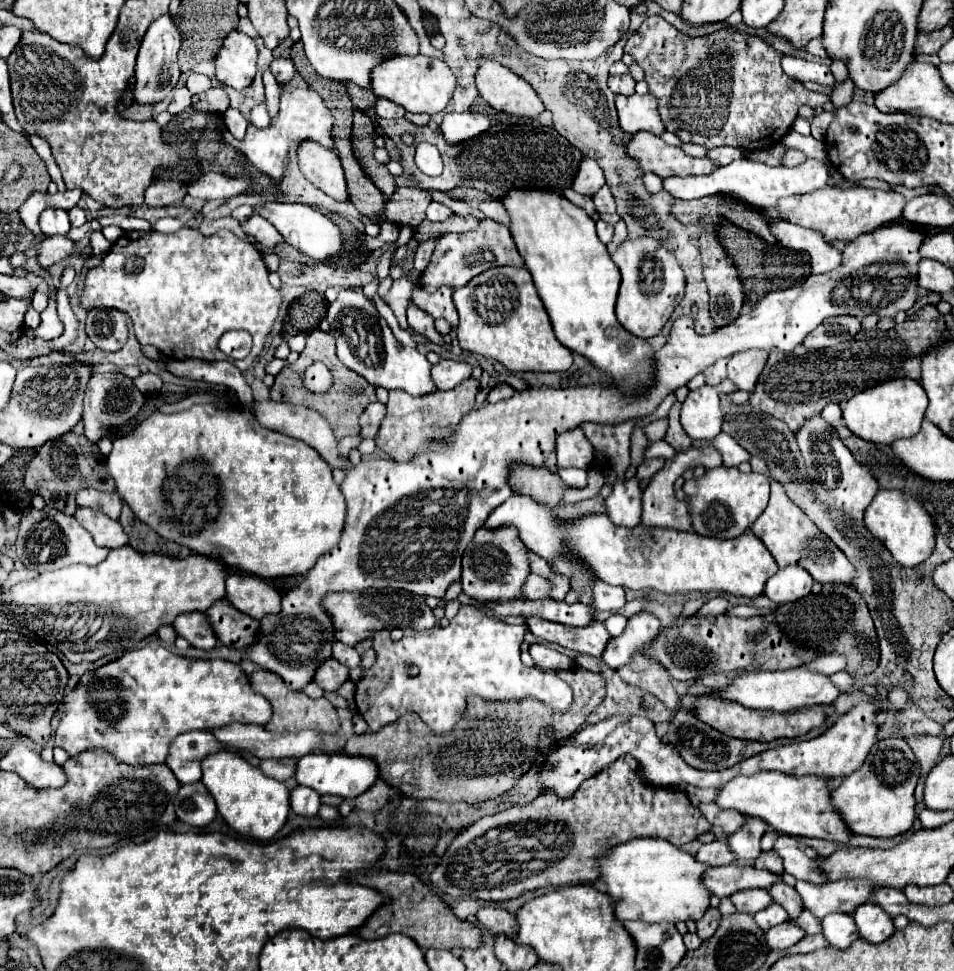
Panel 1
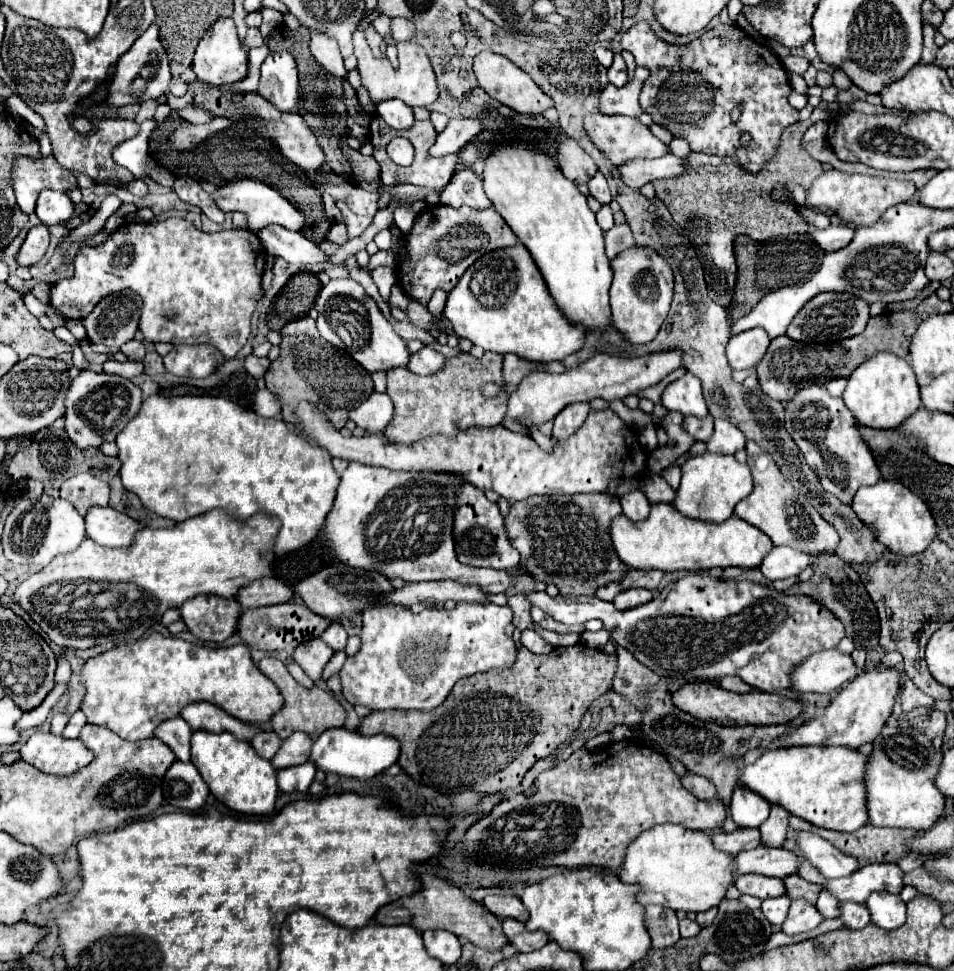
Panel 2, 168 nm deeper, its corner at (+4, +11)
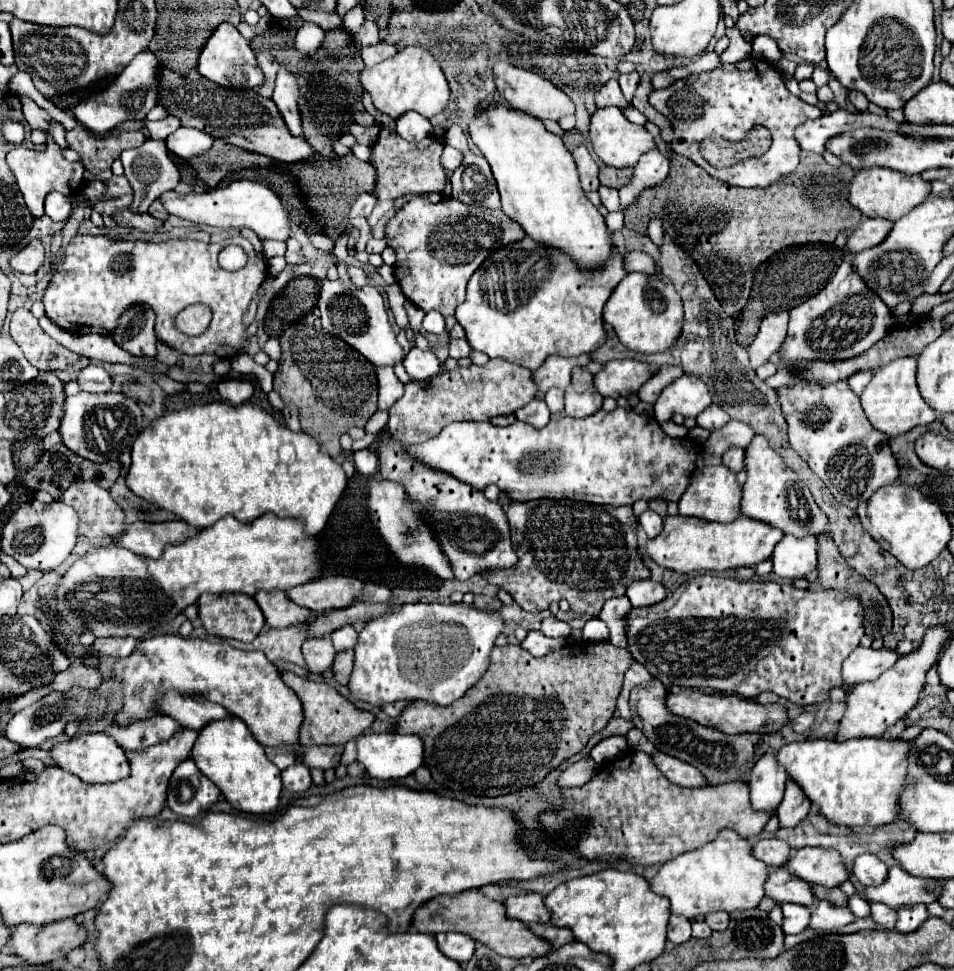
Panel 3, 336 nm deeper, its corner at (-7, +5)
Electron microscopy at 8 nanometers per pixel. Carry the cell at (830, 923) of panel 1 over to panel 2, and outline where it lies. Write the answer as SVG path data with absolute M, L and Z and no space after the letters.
M844 902L840 920L844 920L846 928L864 928L870 924L868 908L862 902Z

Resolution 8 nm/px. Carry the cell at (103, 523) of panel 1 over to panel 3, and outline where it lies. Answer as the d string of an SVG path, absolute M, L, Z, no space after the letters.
M181 520L161 522L161 524L135 522L135 524L129 524L115 538L115 544L123 546L139 556L145 556L145 558L159 558L165 544L179 542L197 532L199 532L199 528L193 528Z

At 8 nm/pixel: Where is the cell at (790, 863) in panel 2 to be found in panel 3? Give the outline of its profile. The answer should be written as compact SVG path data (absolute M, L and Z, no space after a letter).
M799 848L791 854L785 868L793 876L803 878L807 884L839 886L847 878L847 870L841 862L841 856L835 850Z

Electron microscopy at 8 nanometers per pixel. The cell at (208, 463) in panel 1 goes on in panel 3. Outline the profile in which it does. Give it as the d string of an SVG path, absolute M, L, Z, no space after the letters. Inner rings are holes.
M217 401L165 412L139 434L131 448L131 456L133 462L127 474L127 486L131 492L157 508L173 512L179 520L195 528L207 528L227 514L233 514L237 520L255 520L265 512L273 512L279 518L303 520L305 534L317 536L325 528L347 486L347 476L341 464L325 454L311 436L289 430L264 409L249 402L231 406ZM279 450L285 450L289 460L295 462L283 464L279 460Z

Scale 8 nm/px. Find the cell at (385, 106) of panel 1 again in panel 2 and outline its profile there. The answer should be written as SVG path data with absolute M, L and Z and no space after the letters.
M384 100L376 106L376 112L394 130L406 130L414 124L412 108L402 100Z

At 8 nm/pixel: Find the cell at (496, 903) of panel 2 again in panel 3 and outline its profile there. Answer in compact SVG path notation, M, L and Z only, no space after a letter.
M535 892L509 896L503 904L507 910L507 918L515 918L525 924L531 924L531 922L543 924L543 922L549 922L549 916L551 916L551 912L543 906L543 896Z

